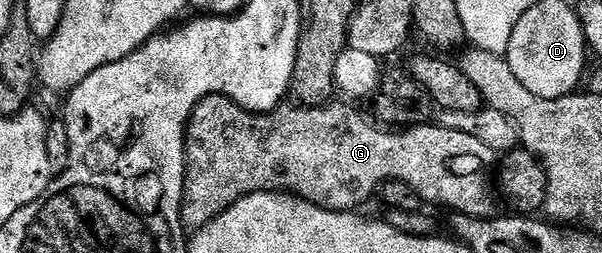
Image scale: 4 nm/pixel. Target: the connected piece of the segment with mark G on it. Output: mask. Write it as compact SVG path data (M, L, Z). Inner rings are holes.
M210 95L207 99L201 99L194 106L194 113L186 124L186 184L182 194L182 226L187 232L197 233L201 227L206 227L216 217L224 214L229 207L236 205L244 197L248 197L257 191L273 191L275 193L289 193L297 198L305 199L308 203L314 203L317 207L323 207L329 211L349 211L358 209L361 203L366 203L374 194L379 194L383 184L392 182L406 182L421 197L423 204L435 203L438 207L447 207L450 211L459 211L470 219L492 219L499 214L498 203L494 200L496 195L496 153L484 145L484 141L476 141L468 133L460 133L456 129L439 127L437 125L415 125L409 129L383 129L381 126L369 123L358 111L350 107L304 107L301 105L283 105L277 111L255 113L245 111L239 103L233 103L227 96Z

